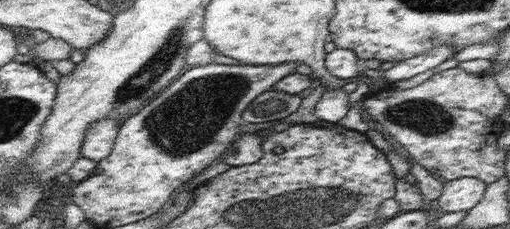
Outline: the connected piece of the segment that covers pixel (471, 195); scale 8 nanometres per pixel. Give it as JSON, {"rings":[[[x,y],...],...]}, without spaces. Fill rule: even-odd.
{"rings":[[[474,177],[446,181],[442,194],[437,198],[439,212],[460,212],[474,208],[485,193],[487,184]]]}

